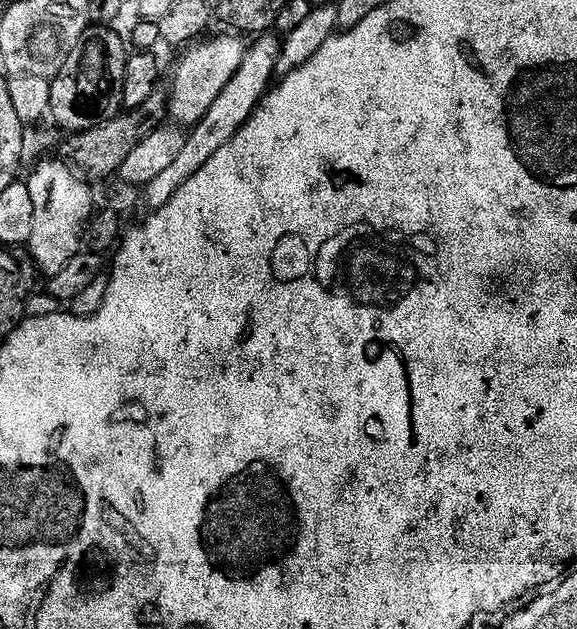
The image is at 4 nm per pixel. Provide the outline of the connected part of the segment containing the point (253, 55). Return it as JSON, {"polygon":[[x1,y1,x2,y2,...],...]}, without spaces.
{"polygon":[[271,32,262,33,256,40,254,45,251,44,245,52,244,60,239,66,239,70,235,72,234,78,228,82,227,86,223,88,223,93,219,94,219,97,212,103,211,110,204,115,203,119,199,123,195,124,187,135,185,145,182,151,179,153,175,160,175,175,189,181,195,176,215,156,216,151,221,150,223,146,227,144,238,133,238,131,244,126,250,117,253,116,253,112,257,109,258,105,268,95,270,88,275,80,277,60,281,52,280,39]]}

